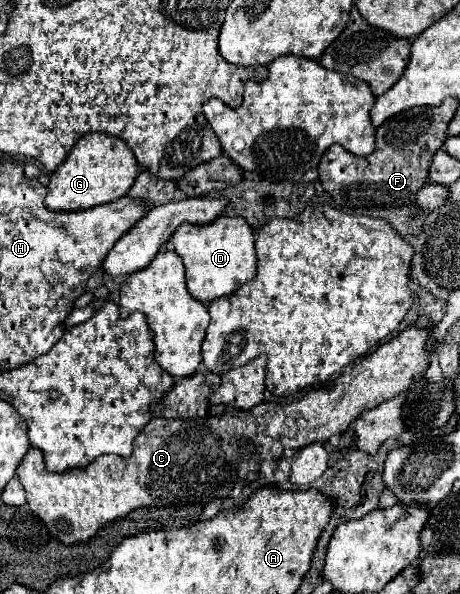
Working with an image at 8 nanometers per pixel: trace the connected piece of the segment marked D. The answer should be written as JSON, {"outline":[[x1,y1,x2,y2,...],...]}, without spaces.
{"outline":[[219,215,215,221,207,225,187,225,183,223,173,233,175,251,181,255,185,263,185,277,189,293,203,303,211,303,217,297,229,295,241,283,253,279,257,275,257,251,253,245,253,229,251,225,235,215]]}

